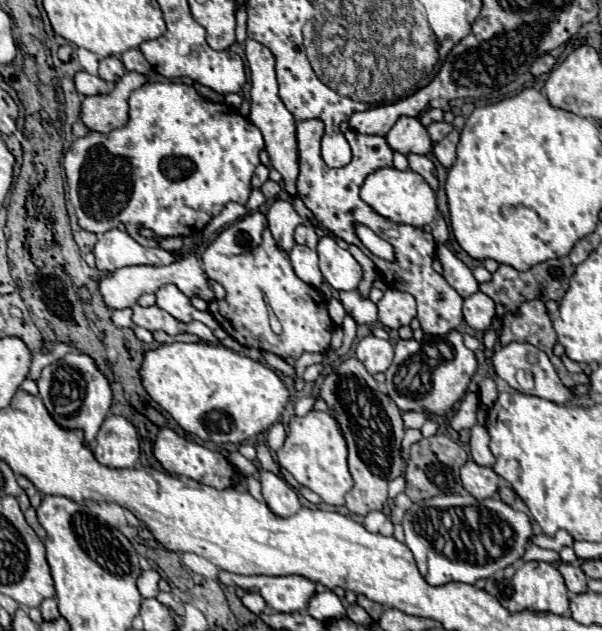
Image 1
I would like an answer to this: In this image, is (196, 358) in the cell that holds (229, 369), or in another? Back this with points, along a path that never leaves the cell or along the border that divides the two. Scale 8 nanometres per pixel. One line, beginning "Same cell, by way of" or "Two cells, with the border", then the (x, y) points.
Same cell, by way of (225, 375)

